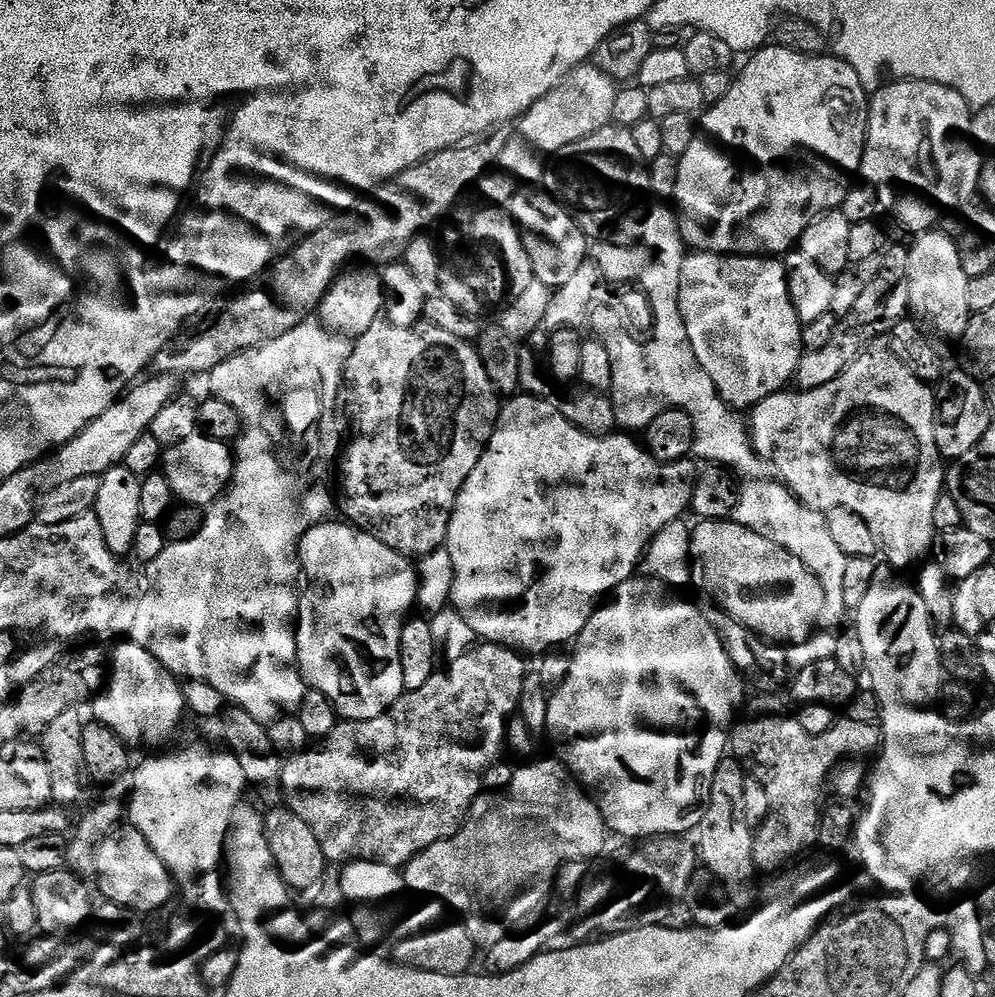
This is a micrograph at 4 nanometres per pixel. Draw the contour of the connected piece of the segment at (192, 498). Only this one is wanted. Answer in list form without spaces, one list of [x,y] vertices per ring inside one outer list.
[[[198,434],[165,451],[162,471],[170,482],[173,497],[181,505],[206,510],[227,490],[232,480],[233,463],[233,449],[225,441]]]

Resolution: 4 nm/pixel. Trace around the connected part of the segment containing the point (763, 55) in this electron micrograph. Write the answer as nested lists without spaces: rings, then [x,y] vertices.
[[[765,46],[751,53],[747,60],[748,65],[741,70],[740,77],[733,84],[729,71],[715,71],[698,78],[702,86],[705,105],[711,107],[702,116],[702,138],[690,142],[690,150],[686,150],[686,154],[679,157],[674,204],[676,202],[675,207],[678,209],[680,235],[683,236],[684,243],[689,249],[697,252],[718,252],[730,256],[776,258],[781,254],[793,251],[799,245],[806,226],[810,226],[810,222],[814,222],[824,213],[839,209],[841,202],[846,198],[850,187],[848,172],[859,173],[860,163],[864,157],[864,143],[868,133],[868,101],[870,96],[869,93],[864,91],[856,71],[845,60],[841,60],[835,54],[811,56],[810,54],[795,52],[789,48]]]

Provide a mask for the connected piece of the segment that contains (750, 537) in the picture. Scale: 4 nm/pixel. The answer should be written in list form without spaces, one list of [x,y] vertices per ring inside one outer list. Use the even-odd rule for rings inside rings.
[[[700,520],[692,528],[692,555],[695,563],[704,571],[704,580],[712,591],[719,607],[724,608],[738,623],[744,624],[750,631],[763,636],[769,642],[780,646],[802,643],[813,636],[824,614],[824,590],[820,580],[802,562],[794,558],[790,550],[762,538],[754,530],[737,524],[735,520]]]

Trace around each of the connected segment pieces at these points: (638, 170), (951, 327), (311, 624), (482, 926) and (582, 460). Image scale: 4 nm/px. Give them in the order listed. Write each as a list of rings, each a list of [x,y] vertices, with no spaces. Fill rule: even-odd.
[[[609,126],[594,130],[578,142],[562,146],[549,159],[542,181],[548,195],[554,197],[576,220],[585,236],[600,242],[612,232],[612,227],[643,198],[651,193],[649,161],[642,158],[634,143],[631,128]]]
[[[929,230],[917,235],[915,240],[916,245],[908,248],[908,302],[911,311],[915,319],[927,325],[933,333],[936,331],[948,340],[959,341],[973,312],[966,295],[969,278],[958,259],[956,240],[942,230]]]
[[[316,522],[305,532],[300,539],[300,566],[303,575],[308,580],[308,589],[303,589],[300,598],[300,611],[296,625],[296,667],[300,670],[300,677],[304,679],[308,688],[318,690],[334,702],[336,712],[344,720],[373,720],[378,718],[386,709],[396,701],[399,696],[404,695],[404,683],[402,682],[402,658],[400,657],[400,643],[402,642],[402,626],[404,621],[409,619],[408,612],[418,604],[420,595],[420,577],[418,568],[409,557],[404,556],[401,552],[390,550],[386,542],[374,538],[369,532],[363,532],[347,522],[332,524],[333,522]]]
[[[533,758],[527,762],[521,763],[516,768],[514,774],[514,782],[510,782],[510,786],[506,786],[500,792],[481,791],[472,803],[472,809],[468,812],[466,822],[458,830],[458,834],[454,834],[450,838],[446,838],[442,842],[434,842],[434,846],[430,846],[426,850],[422,850],[422,854],[414,857],[410,863],[404,865],[402,875],[404,877],[405,889],[410,893],[417,892],[418,895],[424,896],[420,898],[431,898],[433,901],[439,902],[447,906],[453,913],[456,912],[462,921],[463,928],[471,938],[473,945],[477,949],[487,950],[490,946],[494,946],[494,942],[502,942],[502,938],[519,934],[535,929],[536,923],[540,920],[540,915],[545,915],[548,907],[548,900],[552,896],[552,887],[556,881],[558,870],[567,860],[583,860],[589,859],[588,852],[600,852],[604,848],[604,836],[606,837],[606,825],[602,814],[598,810],[596,801],[591,795],[578,783],[575,776],[560,763],[559,759],[540,760],[541,758]]]
[[[517,394],[501,407],[500,417],[496,419],[496,429],[488,447],[484,449],[478,466],[474,466],[474,474],[466,478],[458,494],[458,502],[450,522],[446,545],[450,558],[454,562],[451,607],[458,614],[462,614],[466,622],[470,622],[470,630],[474,630],[474,634],[481,641],[500,644],[503,648],[511,648],[521,654],[529,654],[528,652],[547,654],[564,646],[560,644],[571,645],[586,626],[586,622],[590,622],[592,613],[601,603],[600,596],[611,597],[616,589],[633,579],[641,567],[644,554],[653,538],[663,528],[681,519],[685,515],[683,512],[689,511],[692,492],[696,489],[698,479],[698,468],[692,465],[693,461],[691,459],[675,460],[673,464],[664,464],[661,460],[652,457],[639,439],[631,440],[628,436],[631,435],[591,436],[586,434],[578,430],[578,426],[566,422],[559,407],[548,398]]]

